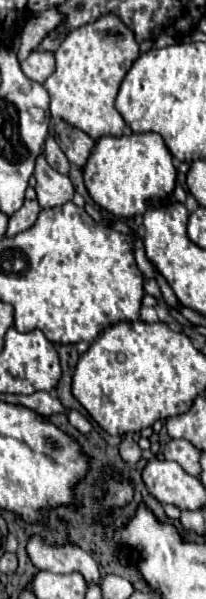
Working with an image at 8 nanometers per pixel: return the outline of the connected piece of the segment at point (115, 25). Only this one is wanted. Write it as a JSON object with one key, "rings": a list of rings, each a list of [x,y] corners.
{"rings":[[[100,16],[94,24],[68,32],[56,50],[56,70],[44,82],[50,94],[50,114],[84,130],[94,140],[106,134],[122,136],[126,122],[116,110],[114,100],[126,72],[138,56],[140,48],[134,40],[134,32],[130,32],[118,16]]]}

